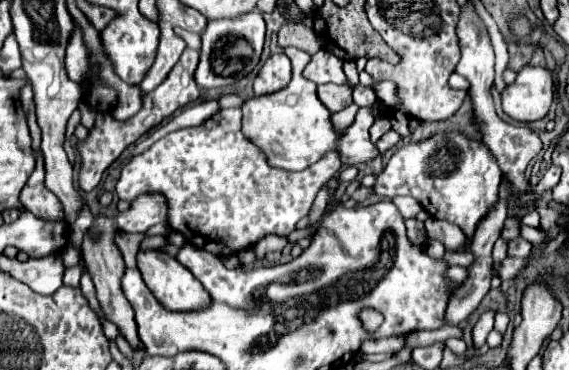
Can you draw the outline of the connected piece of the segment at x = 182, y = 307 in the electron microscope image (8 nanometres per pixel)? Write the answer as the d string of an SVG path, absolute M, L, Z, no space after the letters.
M146 250L138 252L138 270L142 272L142 278L154 298L166 308L174 312L194 312L194 310L204 310L212 304L210 294L200 286L200 282L186 270L178 260L174 260L170 254L162 250Z

